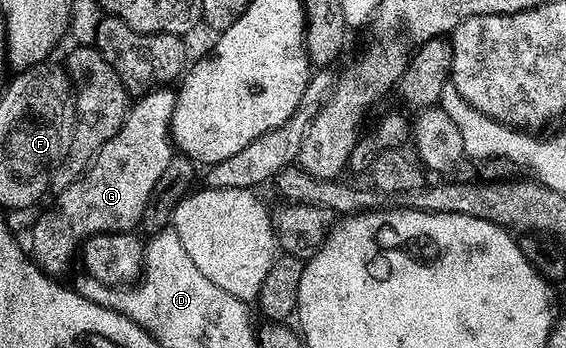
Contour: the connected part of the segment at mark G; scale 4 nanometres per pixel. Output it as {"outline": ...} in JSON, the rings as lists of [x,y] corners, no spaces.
{"outline":[[[160,87],[146,93],[144,97],[138,98],[128,108],[127,122],[121,127],[121,131],[117,131],[117,135],[113,135],[113,139],[109,139],[109,143],[105,143],[105,147],[97,154],[93,164],[88,172],[82,177],[77,178],[73,183],[69,183],[69,187],[58,190],[54,194],[55,202],[48,209],[44,208],[39,214],[37,223],[29,230],[29,238],[31,237],[31,249],[29,245],[29,253],[36,265],[48,275],[59,275],[55,273],[63,273],[71,265],[71,260],[76,260],[77,254],[80,252],[83,242],[90,240],[91,237],[98,236],[99,233],[130,233],[143,220],[143,212],[149,203],[149,199],[153,195],[153,187],[157,187],[157,179],[161,179],[161,171],[165,171],[165,167],[169,167],[173,156],[173,142],[171,140],[171,120],[173,119],[173,111],[175,110],[175,93],[170,88]]]}

